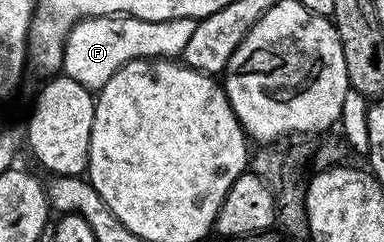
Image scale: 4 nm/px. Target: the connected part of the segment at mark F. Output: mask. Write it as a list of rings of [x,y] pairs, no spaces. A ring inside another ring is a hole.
[[[86,17],[77,22],[65,44],[64,76],[75,79],[90,91],[100,91],[107,79],[129,61],[173,59],[187,47],[197,21],[191,17],[170,21],[144,21],[138,17]]]

